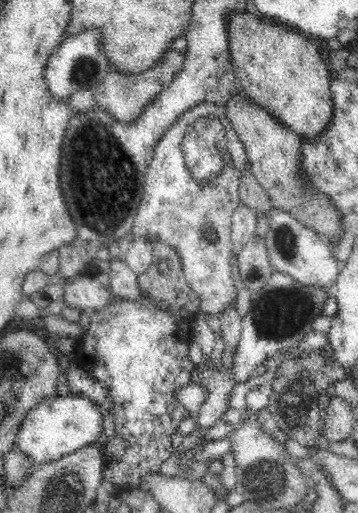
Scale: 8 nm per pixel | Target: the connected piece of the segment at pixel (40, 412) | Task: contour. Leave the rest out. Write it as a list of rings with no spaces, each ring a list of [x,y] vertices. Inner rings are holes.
[[[71,392],[66,397],[51,396],[32,407],[21,421],[16,435],[16,445],[27,457],[37,464],[49,463],[69,455],[100,438],[103,418],[89,397]]]

